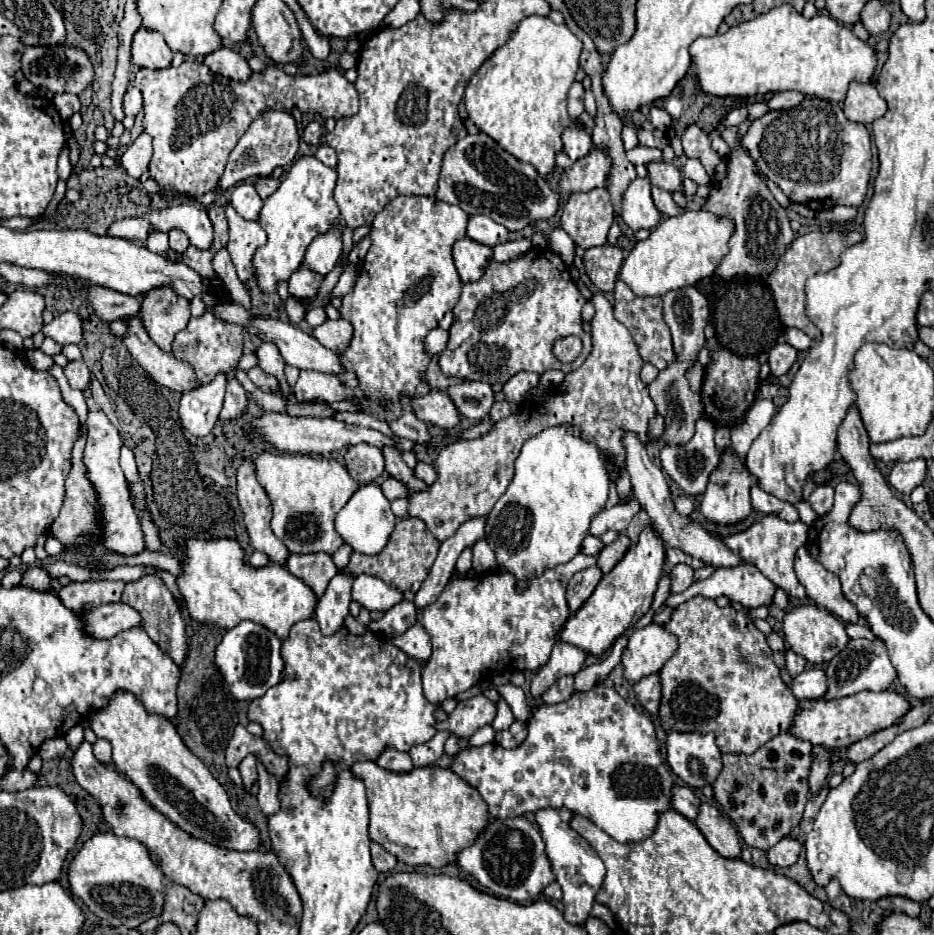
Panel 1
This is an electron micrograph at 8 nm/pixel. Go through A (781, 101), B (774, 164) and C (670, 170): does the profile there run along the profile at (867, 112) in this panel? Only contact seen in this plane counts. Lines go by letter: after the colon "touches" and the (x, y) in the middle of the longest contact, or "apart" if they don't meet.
A: apart
B: touches (850, 119)
C: apart

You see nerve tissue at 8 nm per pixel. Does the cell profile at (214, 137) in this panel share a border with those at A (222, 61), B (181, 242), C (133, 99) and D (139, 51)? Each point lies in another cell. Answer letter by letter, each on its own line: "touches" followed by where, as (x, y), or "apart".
A: touches (224, 75)
B: apart
C: touches (141, 95)
D: touches (155, 68)

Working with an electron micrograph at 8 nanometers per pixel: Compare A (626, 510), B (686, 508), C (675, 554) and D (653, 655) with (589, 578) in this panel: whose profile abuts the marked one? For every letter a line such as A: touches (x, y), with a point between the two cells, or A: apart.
A: apart
B: apart
C: apart
D: apart

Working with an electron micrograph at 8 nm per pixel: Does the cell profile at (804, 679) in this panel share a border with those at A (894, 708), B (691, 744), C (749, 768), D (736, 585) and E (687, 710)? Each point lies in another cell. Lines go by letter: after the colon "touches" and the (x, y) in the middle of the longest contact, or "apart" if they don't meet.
A: touches (811, 698)
B: apart
C: apart
D: apart
E: touches (793, 694)

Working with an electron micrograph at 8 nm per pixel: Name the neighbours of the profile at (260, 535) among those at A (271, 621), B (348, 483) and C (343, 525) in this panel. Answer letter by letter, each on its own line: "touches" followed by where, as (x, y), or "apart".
A: touches (277, 563)
B: touches (270, 506)
C: apart

